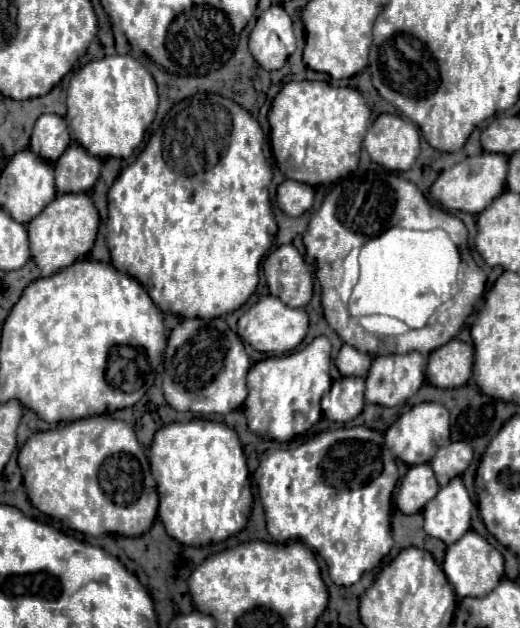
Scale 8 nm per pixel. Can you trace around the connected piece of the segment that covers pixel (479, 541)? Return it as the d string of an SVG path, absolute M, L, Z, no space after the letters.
M468 530L468 534L464 534L464 538L460 538L460 542L454 542L452 546L448 546L446 550L446 560L444 560L444 572L448 582L452 584L454 592L460 598L466 596L484 596L490 594L498 582L504 576L504 558L502 554L478 532Z

